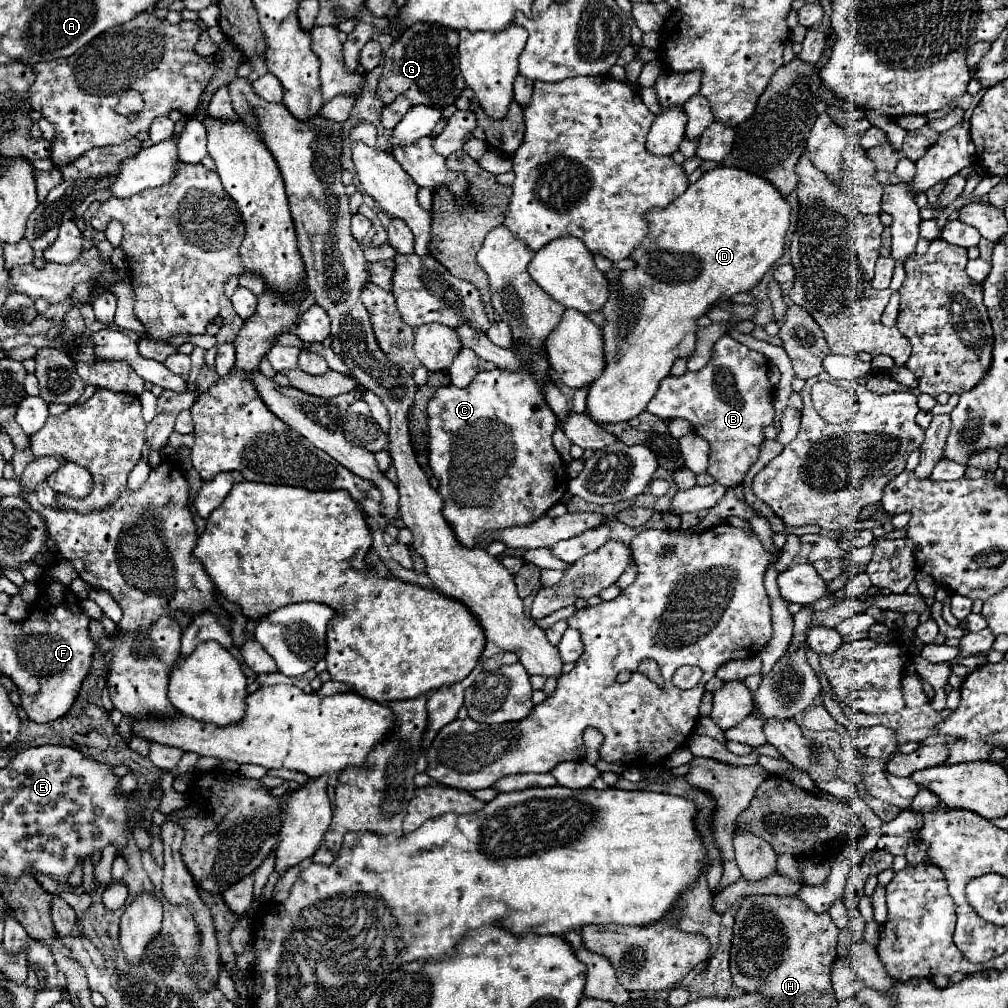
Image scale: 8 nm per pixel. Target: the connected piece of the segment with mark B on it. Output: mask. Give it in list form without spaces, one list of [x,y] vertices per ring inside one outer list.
[[[724,334],[714,344],[706,368],[682,376],[666,376],[646,410],[662,420],[688,420],[698,434],[710,442],[712,454],[708,456],[708,474],[726,488],[736,486],[758,458],[758,446],[764,440],[762,426],[772,424],[774,418],[774,394],[768,382],[768,368],[764,354]]]

